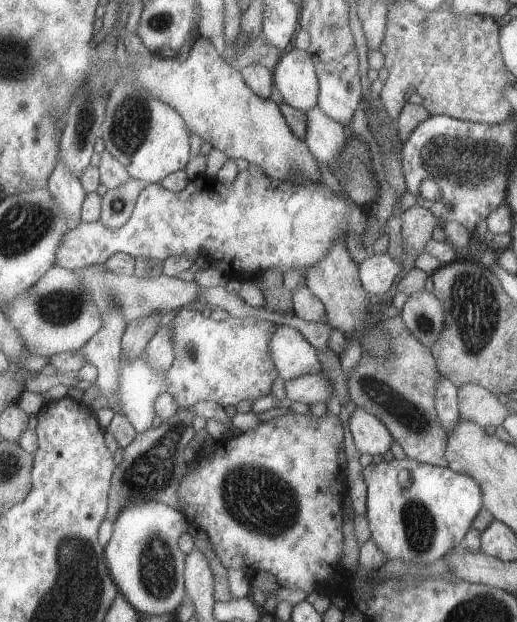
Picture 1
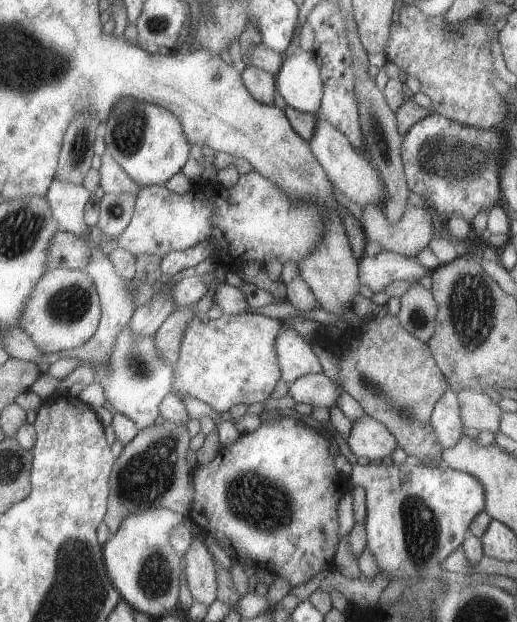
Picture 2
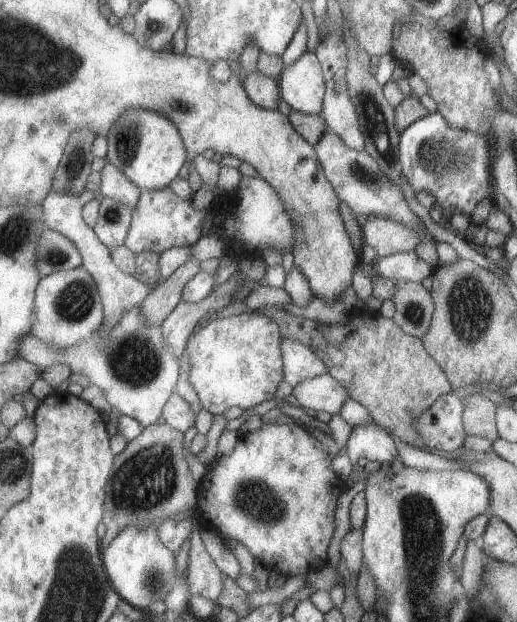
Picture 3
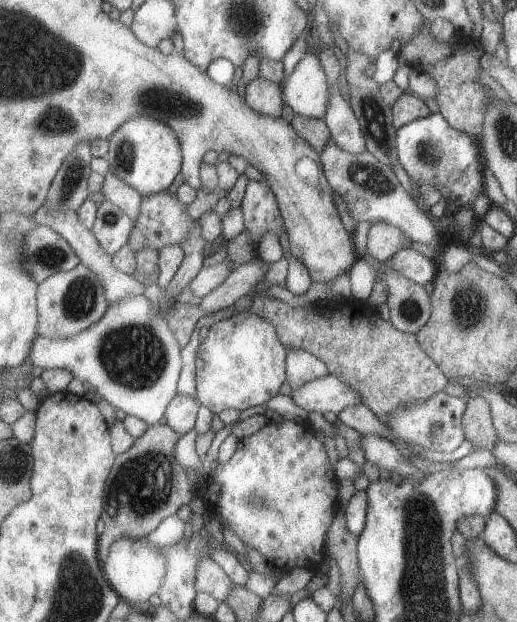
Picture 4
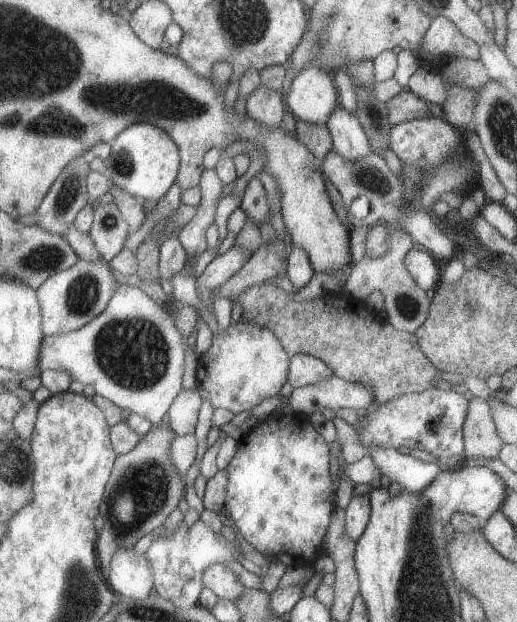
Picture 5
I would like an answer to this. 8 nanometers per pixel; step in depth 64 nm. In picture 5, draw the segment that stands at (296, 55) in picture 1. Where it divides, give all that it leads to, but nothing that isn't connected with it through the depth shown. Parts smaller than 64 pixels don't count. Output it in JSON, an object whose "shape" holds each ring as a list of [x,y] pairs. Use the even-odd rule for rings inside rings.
{"shape":[[[315,65],[305,67],[294,77],[287,103],[296,120],[327,125],[332,112],[340,104],[334,75]]]}

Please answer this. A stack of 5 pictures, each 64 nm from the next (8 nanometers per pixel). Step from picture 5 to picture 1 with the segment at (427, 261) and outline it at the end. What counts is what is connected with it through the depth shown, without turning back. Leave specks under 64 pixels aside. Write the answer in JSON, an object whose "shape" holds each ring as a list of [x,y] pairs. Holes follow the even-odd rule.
{"shape":[[[387,253],[382,255],[372,255],[359,265],[361,286],[364,288],[366,293],[374,295],[383,295],[386,293],[390,288],[392,288],[394,281],[400,279],[406,272],[406,266],[404,266],[404,264],[402,264],[398,259],[389,256]]]}

